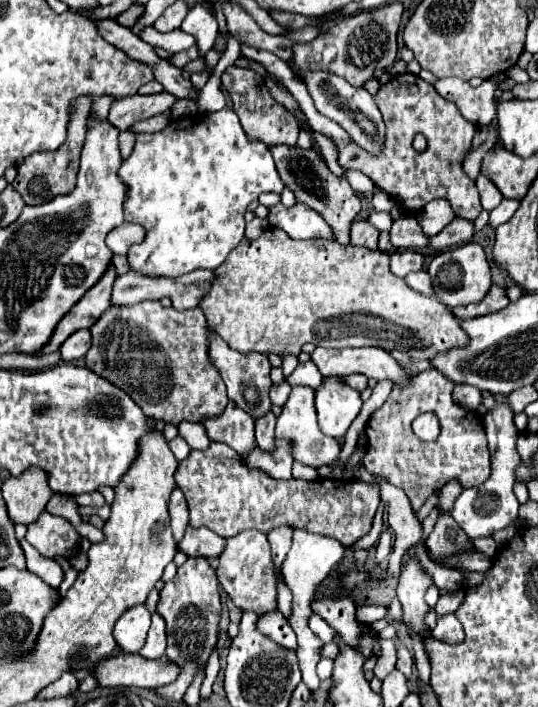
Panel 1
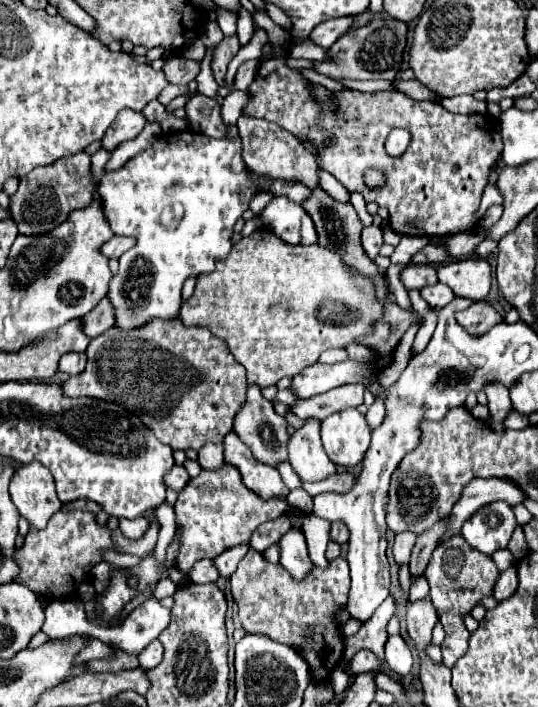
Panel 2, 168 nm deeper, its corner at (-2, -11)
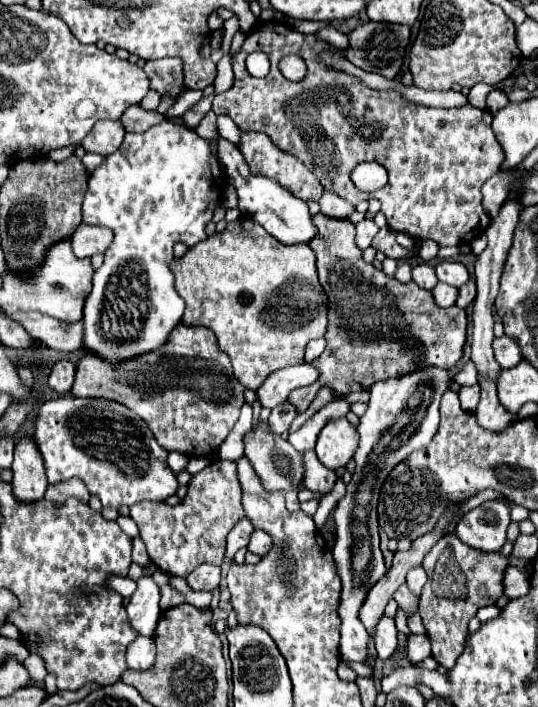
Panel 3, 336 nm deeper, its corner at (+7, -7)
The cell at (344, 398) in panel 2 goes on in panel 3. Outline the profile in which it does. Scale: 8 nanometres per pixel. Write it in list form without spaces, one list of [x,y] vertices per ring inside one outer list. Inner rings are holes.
[[[282,403],[282,405],[274,407],[270,413],[270,419],[268,419],[270,433],[282,435],[284,431],[288,431],[294,417],[296,417],[296,411],[294,411],[294,407],[290,407],[290,403]]]

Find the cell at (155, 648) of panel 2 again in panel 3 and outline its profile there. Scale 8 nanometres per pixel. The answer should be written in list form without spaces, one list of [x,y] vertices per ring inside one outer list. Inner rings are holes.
[[[138,637],[134,643],[130,643],[126,651],[126,663],[134,671],[148,671],[154,665],[156,657],[156,647],[152,637]]]

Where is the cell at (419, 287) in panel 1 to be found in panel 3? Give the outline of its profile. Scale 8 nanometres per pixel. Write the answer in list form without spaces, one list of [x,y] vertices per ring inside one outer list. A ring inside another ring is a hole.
[[[438,283],[432,289],[432,295],[434,295],[434,301],[440,307],[452,307],[456,303],[456,299],[458,299],[458,289],[456,287],[450,287],[446,283]]]

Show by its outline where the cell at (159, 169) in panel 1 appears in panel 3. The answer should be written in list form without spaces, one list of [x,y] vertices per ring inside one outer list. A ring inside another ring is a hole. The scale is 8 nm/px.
[[[164,119],[144,133],[126,133],[120,149],[108,155],[88,177],[88,191],[84,197],[82,217],[88,225],[100,225],[114,231],[114,241],[104,253],[104,263],[92,277],[92,291],[84,305],[84,335],[82,349],[120,363],[138,355],[152,353],[168,343],[172,329],[182,321],[184,301],[174,301],[174,275],[170,261],[174,259],[172,247],[176,241],[188,247],[206,239],[206,223],[212,219],[214,209],[222,201],[224,175],[220,163],[204,139],[194,131]]]

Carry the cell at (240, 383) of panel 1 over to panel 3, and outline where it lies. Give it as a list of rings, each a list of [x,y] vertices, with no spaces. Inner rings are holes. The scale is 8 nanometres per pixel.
[[[260,421],[258,429],[250,431],[244,437],[244,445],[246,445],[246,459],[252,463],[256,475],[262,481],[262,487],[266,491],[284,491],[284,499],[286,499],[286,509],[288,511],[298,511],[300,509],[300,501],[298,501],[298,485],[304,479],[304,465],[302,465],[302,453],[298,453],[288,441],[284,441],[278,435],[270,433],[268,423]]]

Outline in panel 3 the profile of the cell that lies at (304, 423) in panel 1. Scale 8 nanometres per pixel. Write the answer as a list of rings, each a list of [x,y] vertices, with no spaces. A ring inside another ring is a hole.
[[[306,451],[304,453],[304,467],[306,467],[306,479],[304,479],[304,487],[326,495],[334,489],[334,483],[338,479],[338,475],[326,467],[322,467],[322,463],[318,463],[318,457],[314,455],[314,451]]]

